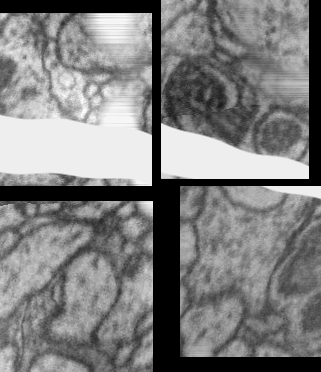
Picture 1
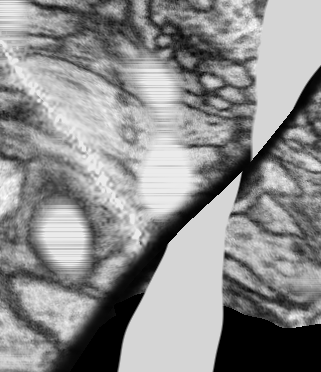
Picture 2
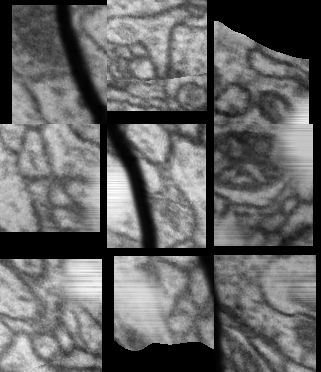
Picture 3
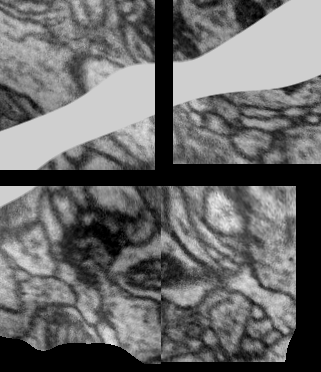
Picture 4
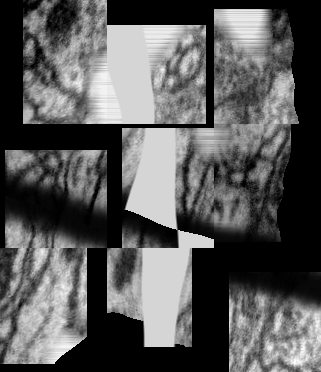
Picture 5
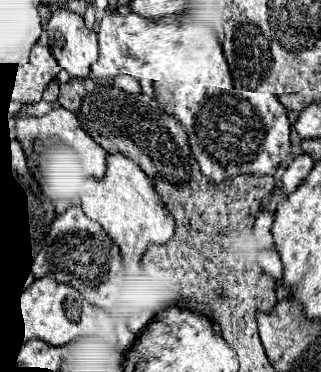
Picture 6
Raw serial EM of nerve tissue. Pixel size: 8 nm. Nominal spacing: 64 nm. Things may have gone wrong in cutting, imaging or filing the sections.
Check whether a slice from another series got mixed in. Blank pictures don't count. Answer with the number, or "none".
6

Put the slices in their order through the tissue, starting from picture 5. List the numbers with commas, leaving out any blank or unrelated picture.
5, 2, 4, 3, 1

